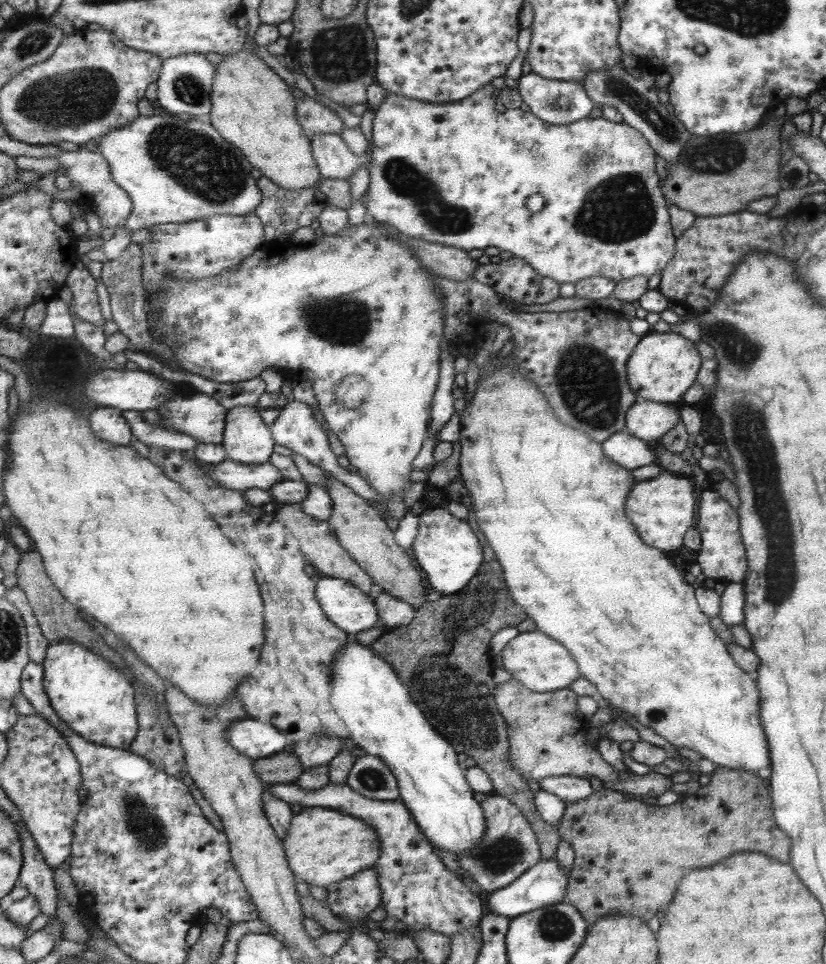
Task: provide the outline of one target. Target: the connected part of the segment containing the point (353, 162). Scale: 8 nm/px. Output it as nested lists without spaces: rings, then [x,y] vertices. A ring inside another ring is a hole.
[[[313,133],[310,145],[314,161],[323,178],[337,178],[349,182],[351,174],[362,164],[338,134]]]

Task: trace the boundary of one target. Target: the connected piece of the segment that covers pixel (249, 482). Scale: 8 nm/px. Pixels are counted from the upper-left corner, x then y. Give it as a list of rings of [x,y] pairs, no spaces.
[[[225,459],[210,466],[210,476],[215,482],[219,482],[219,486],[226,487],[227,490],[239,490],[241,493],[249,488],[270,490],[273,485],[283,480],[277,468],[271,466],[269,461],[261,464],[241,464]]]

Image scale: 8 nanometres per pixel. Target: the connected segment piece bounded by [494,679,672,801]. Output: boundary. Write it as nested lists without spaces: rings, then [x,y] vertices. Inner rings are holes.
[[[509,679],[495,686],[494,702],[498,704],[498,710],[505,719],[507,730],[509,731],[509,760],[513,768],[517,770],[523,781],[527,778],[539,783],[539,780],[549,776],[577,776],[588,780],[589,777],[595,777],[602,783],[603,789],[618,791],[621,794],[629,793],[632,798],[651,801],[662,795],[671,787],[669,777],[655,774],[649,771],[645,776],[636,776],[632,773],[619,773],[611,768],[603,758],[598,754],[593,746],[585,742],[585,730],[577,730],[577,724],[583,724],[581,720],[575,718],[576,694],[573,694],[569,688],[554,690],[551,692],[536,693],[527,690],[527,687],[515,679]]]

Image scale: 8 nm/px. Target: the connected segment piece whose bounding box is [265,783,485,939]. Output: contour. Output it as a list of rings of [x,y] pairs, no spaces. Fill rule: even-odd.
[[[336,783],[327,784],[317,791],[303,791],[295,784],[265,785],[271,795],[281,801],[299,804],[304,807],[319,807],[341,812],[342,814],[355,814],[355,818],[363,818],[367,827],[375,830],[382,846],[382,854],[371,867],[378,870],[378,886],[381,890],[382,902],[379,909],[386,916],[393,916],[405,924],[403,932],[407,937],[419,930],[431,930],[443,934],[448,939],[475,926],[485,912],[483,904],[477,896],[473,896],[459,878],[445,870],[439,856],[431,850],[426,836],[414,822],[407,806],[399,804],[399,800],[375,800],[363,798],[363,795],[351,791],[349,786]]]

